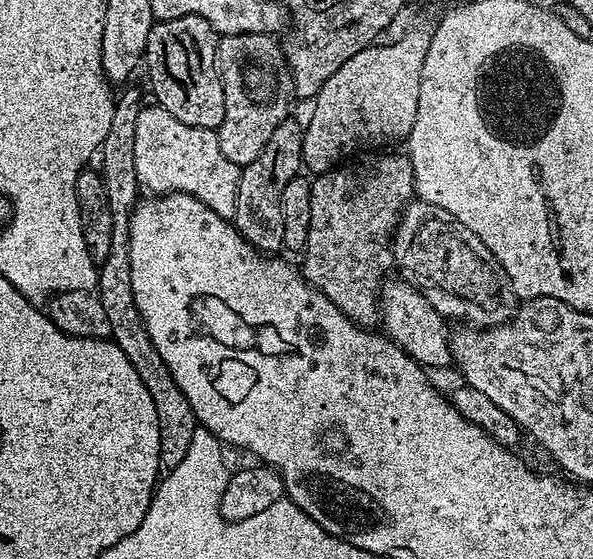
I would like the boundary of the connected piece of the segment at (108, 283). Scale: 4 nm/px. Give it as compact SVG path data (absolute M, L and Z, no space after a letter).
M130 166L107 168L102 169L101 175L105 182L105 194L109 194L109 206L113 210L113 234L109 242L109 252L98 265L97 295L101 306L105 306L105 315L109 317L110 339L114 340L117 346L121 346L121 350L125 350L125 358L133 362L133 370L137 370L141 382L145 382L145 390L149 390L149 398L153 398L153 406L157 406L157 426L161 430L159 463L164 469L170 470L177 466L177 462L181 462L181 458L185 458L189 442L193 442L197 421L193 414L193 406L189 406L189 398L181 394L181 386L177 386L173 374L169 374L169 366L165 366L161 354L157 354L157 346L153 346L149 330L145 330L145 322L137 310L137 302L133 302L129 226L131 211L135 209L141 196L137 170Z

